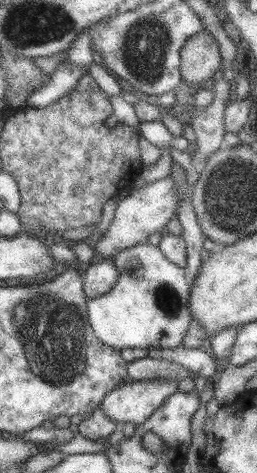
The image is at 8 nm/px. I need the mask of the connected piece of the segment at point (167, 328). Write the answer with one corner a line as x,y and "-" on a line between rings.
148,242
118,251
112,257
119,278
113,288
95,298
86,298
93,335
113,349
178,347
191,321
189,283
184,269
171,263
155,244

